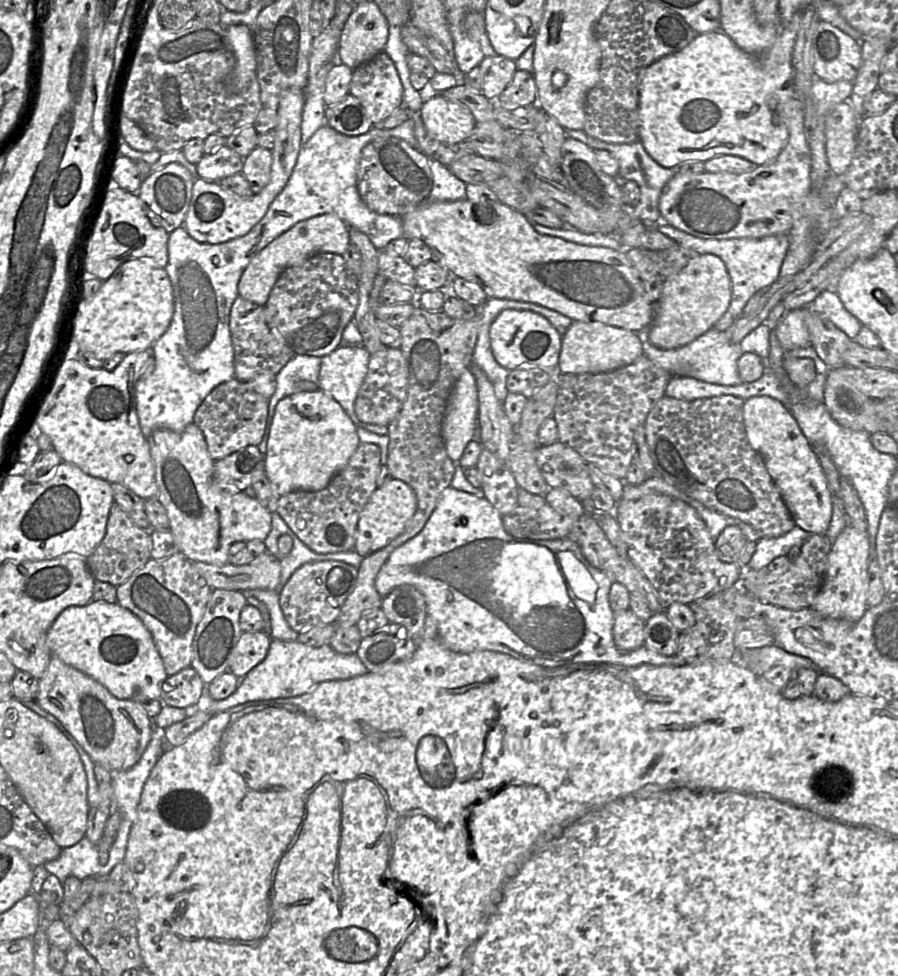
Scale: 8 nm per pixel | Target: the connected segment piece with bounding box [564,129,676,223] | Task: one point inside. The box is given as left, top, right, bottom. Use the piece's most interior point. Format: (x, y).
(635, 164)

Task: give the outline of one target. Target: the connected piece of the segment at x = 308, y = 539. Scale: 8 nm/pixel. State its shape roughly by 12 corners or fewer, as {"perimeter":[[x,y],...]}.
{"perimeter":[[361,443],[320,491],[276,512],[319,554],[354,549],[380,448]]}

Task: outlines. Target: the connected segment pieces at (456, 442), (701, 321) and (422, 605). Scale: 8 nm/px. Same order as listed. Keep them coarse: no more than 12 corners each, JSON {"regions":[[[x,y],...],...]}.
{"regions":[[[466,369],[450,394],[442,436],[459,463],[477,433],[478,392]],[[699,254],[664,282],[649,341],[684,346],[727,311],[724,262]],[[413,585],[383,597],[389,622],[419,641],[428,617],[426,600]]]}

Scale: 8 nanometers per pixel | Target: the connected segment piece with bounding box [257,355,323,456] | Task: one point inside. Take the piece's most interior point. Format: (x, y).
(301, 367)

